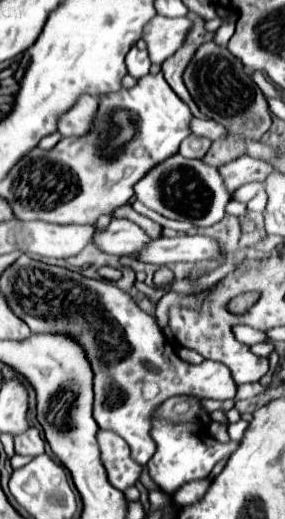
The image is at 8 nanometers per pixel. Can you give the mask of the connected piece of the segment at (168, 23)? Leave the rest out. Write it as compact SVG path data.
M155 16L149 26L143 28L143 40L147 42L149 58L153 64L163 64L169 56L173 56L181 44L185 42L185 36L191 28L191 20L181 18L167 18L167 16Z

